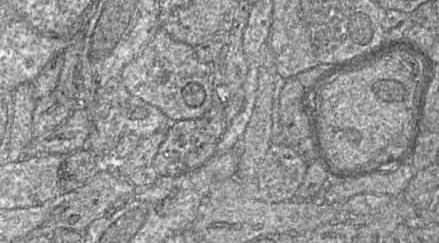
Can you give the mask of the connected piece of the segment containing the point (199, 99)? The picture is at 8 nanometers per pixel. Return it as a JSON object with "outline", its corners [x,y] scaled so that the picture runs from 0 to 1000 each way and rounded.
{"outline":[[[371,119],[362,123],[328,206],[278,284],[273,325],[301,395],[362,444],[385,486],[385,502],[451,494],[485,432],[481,267],[456,255],[444,230],[442,193],[396,165]]]}

